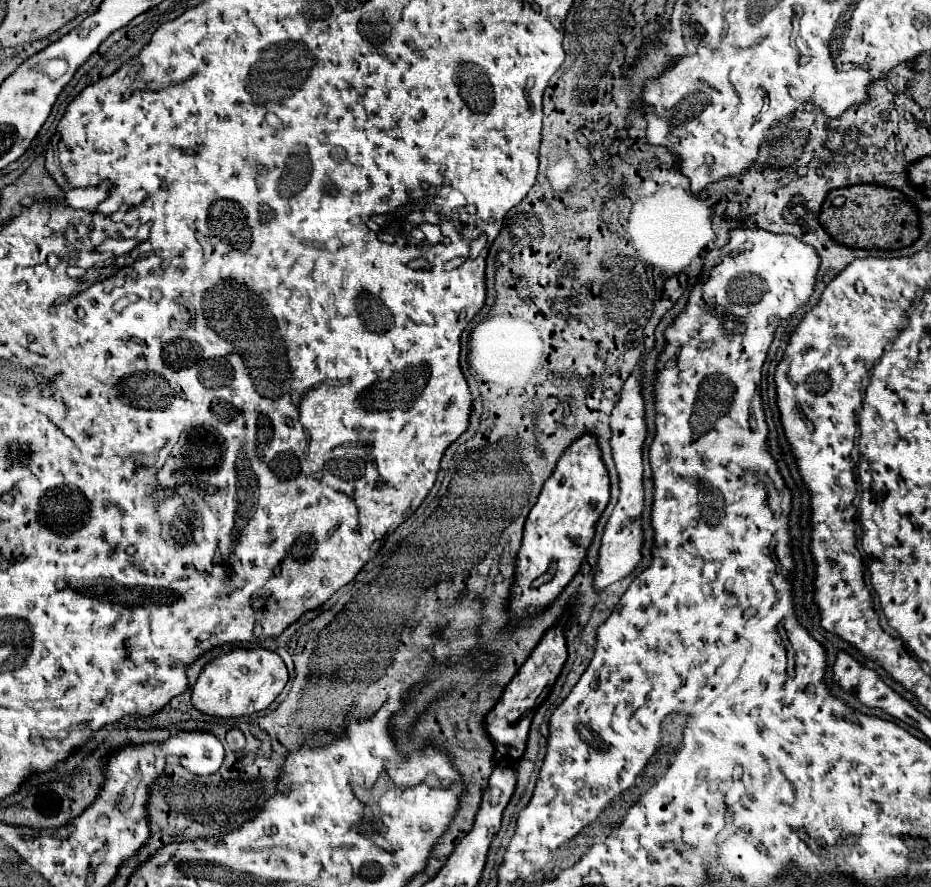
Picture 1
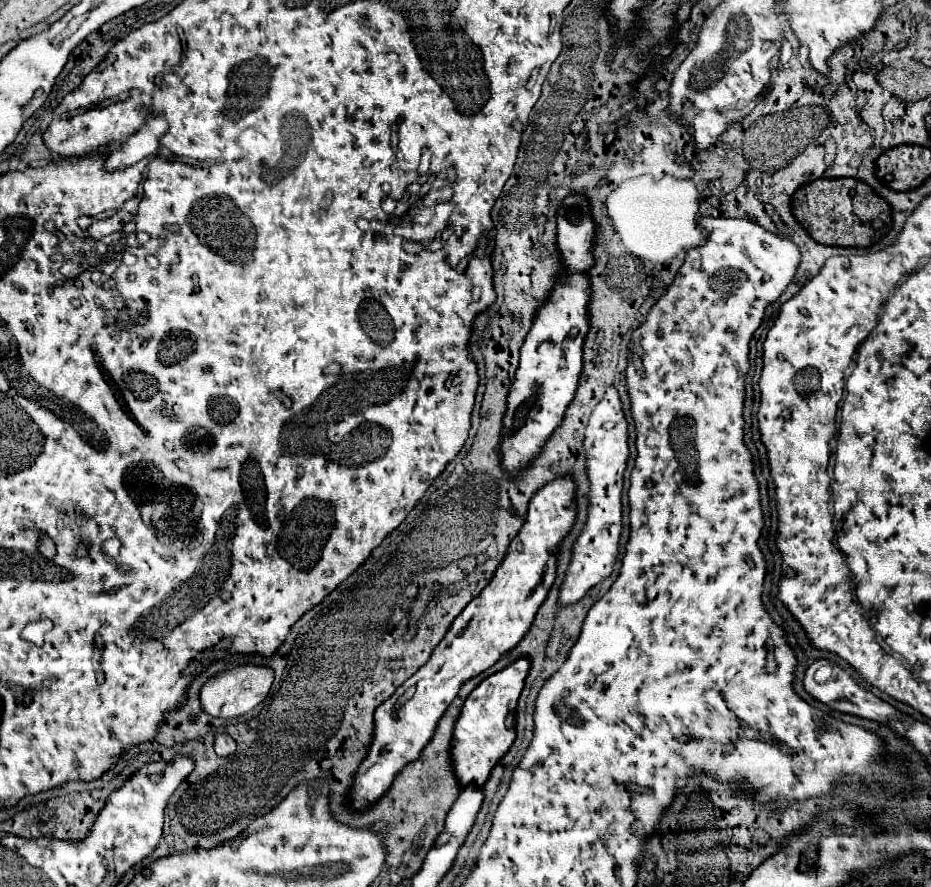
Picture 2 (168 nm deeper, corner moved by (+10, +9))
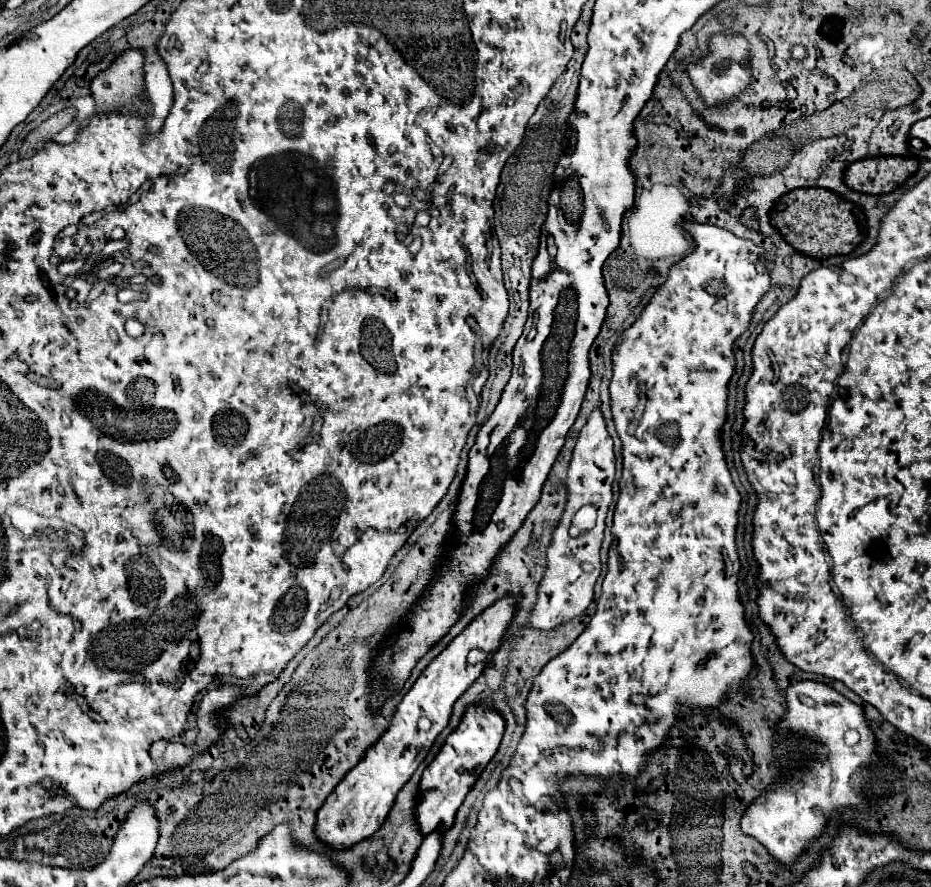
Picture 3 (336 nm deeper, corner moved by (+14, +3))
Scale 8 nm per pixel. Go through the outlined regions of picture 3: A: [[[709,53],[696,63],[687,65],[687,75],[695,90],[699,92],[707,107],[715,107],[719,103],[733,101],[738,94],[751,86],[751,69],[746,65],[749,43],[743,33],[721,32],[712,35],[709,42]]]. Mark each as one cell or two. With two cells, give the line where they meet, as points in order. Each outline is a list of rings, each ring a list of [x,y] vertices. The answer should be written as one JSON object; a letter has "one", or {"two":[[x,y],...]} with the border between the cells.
{"A":"one"}

